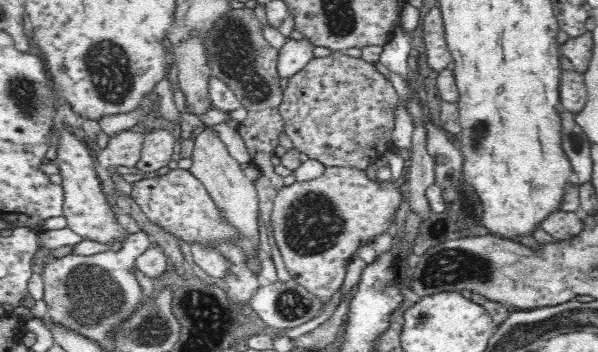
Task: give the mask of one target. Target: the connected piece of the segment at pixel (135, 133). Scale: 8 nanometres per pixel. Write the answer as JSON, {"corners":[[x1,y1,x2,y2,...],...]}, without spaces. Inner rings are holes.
{"corners":[[138,129,125,130,110,138,105,149,97,157,104,167,135,167,139,160,145,134]]}

